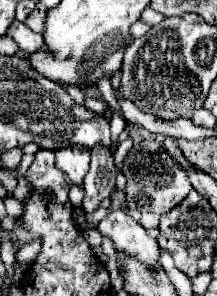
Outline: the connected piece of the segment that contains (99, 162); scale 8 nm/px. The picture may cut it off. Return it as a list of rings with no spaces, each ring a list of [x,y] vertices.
[[[106,149],[92,151],[90,171],[84,179],[84,201],[82,209],[86,215],[92,215],[104,197],[108,197],[116,189],[116,167],[112,163],[112,155]]]

